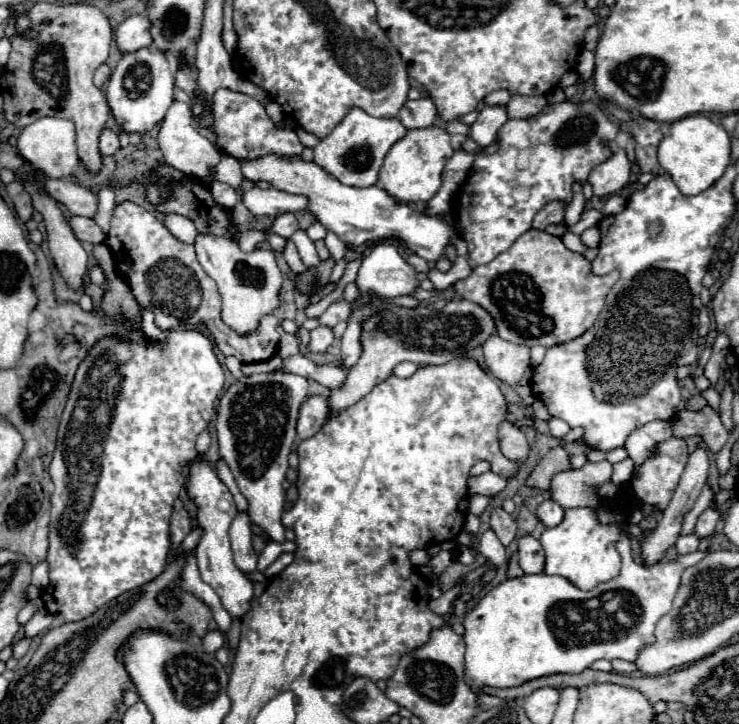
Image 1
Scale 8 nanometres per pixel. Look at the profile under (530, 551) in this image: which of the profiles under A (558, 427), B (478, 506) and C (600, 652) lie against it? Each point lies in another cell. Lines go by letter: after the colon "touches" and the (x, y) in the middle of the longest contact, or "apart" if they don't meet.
A: apart
B: apart
C: touches (533, 573)

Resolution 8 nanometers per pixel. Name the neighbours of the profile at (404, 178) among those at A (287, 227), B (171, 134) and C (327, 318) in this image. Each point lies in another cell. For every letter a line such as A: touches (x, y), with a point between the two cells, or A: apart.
A: apart
B: apart
C: apart

